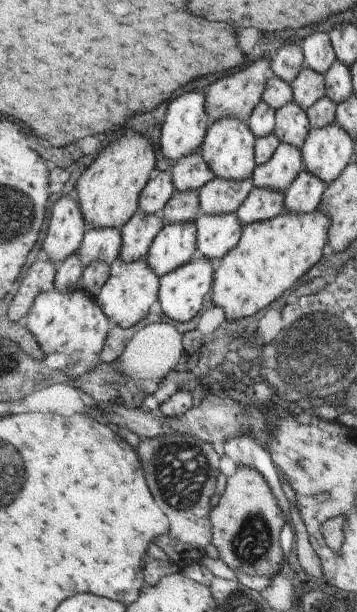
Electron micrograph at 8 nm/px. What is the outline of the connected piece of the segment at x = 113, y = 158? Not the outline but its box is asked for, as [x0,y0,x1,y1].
[78,129,158,229]

